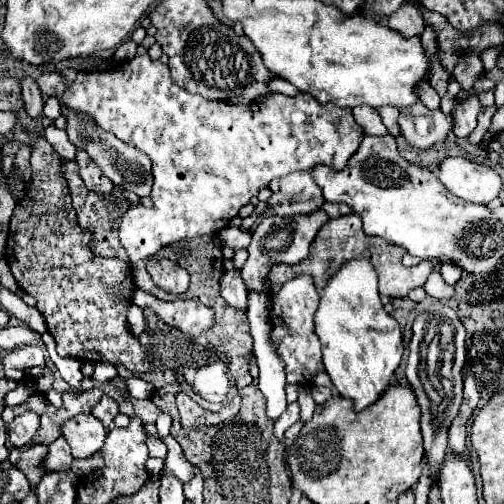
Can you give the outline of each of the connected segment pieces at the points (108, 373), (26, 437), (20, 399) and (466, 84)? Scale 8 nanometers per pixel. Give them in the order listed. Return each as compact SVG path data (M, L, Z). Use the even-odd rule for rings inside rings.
M98 363L96 369L94 369L92 379L94 379L94 381L106 381L106 379L112 379L112 377L116 377L116 375L118 375L118 373L116 373L116 367L114 367L112 363Z
M32 411L18 415L10 425L8 425L8 437L14 447L24 447L32 439L34 431L40 427L40 416Z
M20 381L18 387L6 395L6 405L22 405L34 393L36 393L36 389L30 381Z
M464 55L458 59L458 65L454 67L452 75L454 79L460 83L460 87L466 93L474 91L474 81L484 73L484 65L482 59L478 55Z

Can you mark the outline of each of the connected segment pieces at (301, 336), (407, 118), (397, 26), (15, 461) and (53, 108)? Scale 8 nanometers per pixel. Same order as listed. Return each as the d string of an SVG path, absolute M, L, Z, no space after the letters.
M300 275L296 279L288 281L278 293L272 295L270 339L276 345L276 351L286 365L286 383L294 383L300 387L312 385L314 375L324 369L320 341L314 333L314 313L318 309L318 299L320 299L320 295L312 283L312 277L308 277L308 275Z
M420 101L408 109L400 109L400 129L412 147L428 149L440 143L452 129L452 117L444 115L440 109L430 111Z
M400 7L396 13L392 13L388 17L388 27L402 33L402 37L414 37L414 35L422 35L424 31L424 21L422 15L416 7Z
M32 445L30 449L14 449L14 453L10 455L10 463L28 477L32 487L36 487L40 477L46 473L42 469L42 459L46 451L46 445Z
M48 97L46 103L44 103L44 115L54 121L60 117L60 101L56 97Z

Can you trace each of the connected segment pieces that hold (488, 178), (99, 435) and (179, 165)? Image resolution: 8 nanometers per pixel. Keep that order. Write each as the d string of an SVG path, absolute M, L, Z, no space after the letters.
M462 157L444 159L440 163L438 179L456 197L480 205L488 205L500 195L502 189L502 179L492 167L472 163Z
M76 415L66 421L60 431L72 447L74 459L88 459L102 449L106 439L106 429L94 415Z
M136 55L132 61L118 63L106 73L80 71L70 89L64 91L62 101L72 111L88 113L102 129L114 133L118 139L134 145L152 159L154 187L150 199L154 207L128 209L120 225L120 243L126 249L130 263L148 259L170 243L188 241L202 233L216 233L224 229L222 223L236 217L240 207L258 195L260 187L268 187L274 177L314 169L316 165L328 165L336 171L344 169L346 161L356 153L364 137L364 131L354 121L350 109L320 105L314 97L310 97L310 93L288 97L270 91L248 107L220 99L206 99L176 85L170 77L168 65L154 61L148 55Z

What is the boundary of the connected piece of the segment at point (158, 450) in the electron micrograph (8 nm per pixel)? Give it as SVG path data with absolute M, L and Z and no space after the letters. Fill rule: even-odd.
M148 439L148 441L146 441L146 445L148 445L148 455L150 455L150 457L166 459L168 449L166 449L166 445L164 445L160 439Z

